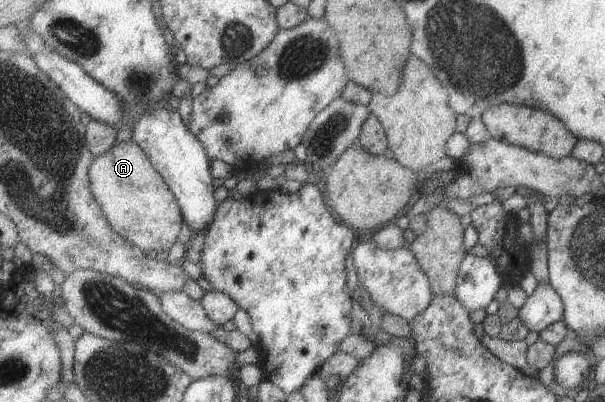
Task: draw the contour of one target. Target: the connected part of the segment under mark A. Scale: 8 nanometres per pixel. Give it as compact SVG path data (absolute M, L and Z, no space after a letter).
M134 139L115 145L111 151L103 153L103 155L97 155L91 169L89 169L89 175L92 177L93 195L104 208L105 215L108 216L113 229L120 233L121 237L144 251L155 252L169 251L179 241L177 239L179 239L181 227L186 221L177 196L150 159L148 152Z

